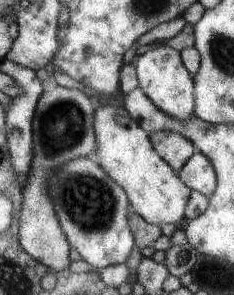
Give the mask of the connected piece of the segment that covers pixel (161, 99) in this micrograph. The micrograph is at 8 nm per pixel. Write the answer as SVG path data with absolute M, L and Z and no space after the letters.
M163 45L143 50L139 53L136 71L140 87L160 110L164 110L164 113L170 114L172 118L182 120L182 122L197 116L195 76L184 65L181 52Z

